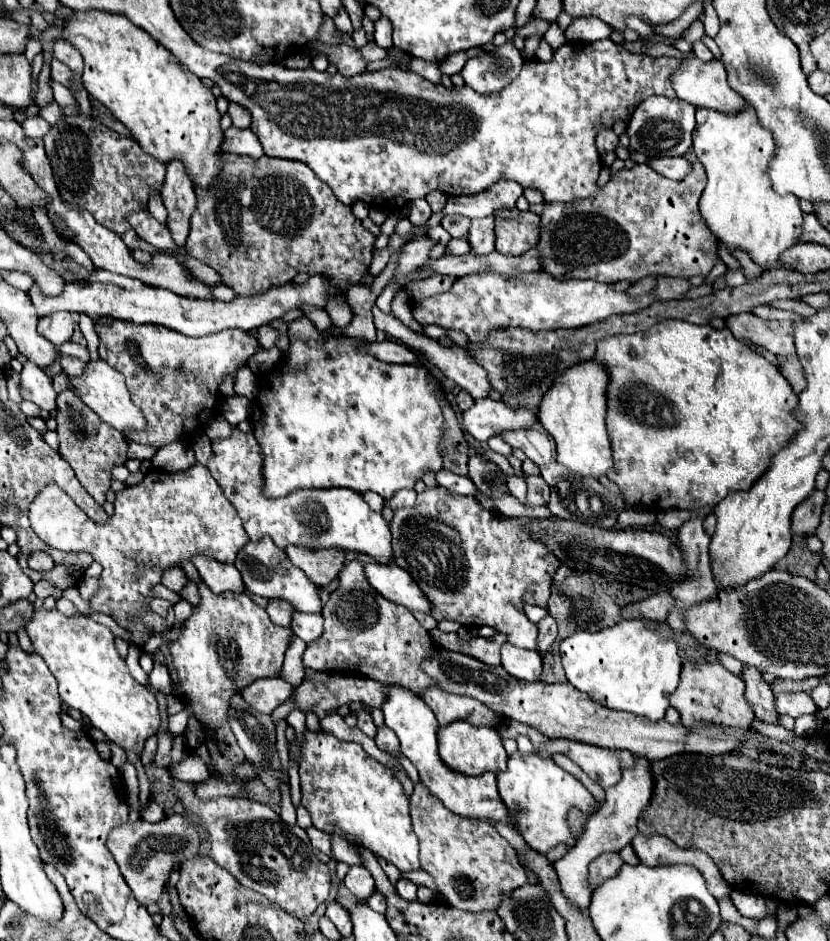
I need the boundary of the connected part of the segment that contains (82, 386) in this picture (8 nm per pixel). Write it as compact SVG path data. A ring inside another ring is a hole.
M103 359L89 361L83 375L69 377L69 389L73 393L77 393L87 403L87 407L91 407L105 423L109 423L117 431L145 429L145 419L143 419L141 411L137 411L137 407L129 399L129 391L125 387L125 377L119 371L115 371L113 367L109 367Z

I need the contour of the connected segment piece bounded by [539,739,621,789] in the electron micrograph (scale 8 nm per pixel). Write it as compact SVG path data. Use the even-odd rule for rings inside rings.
M553 739L549 741L547 749L539 751L539 755L551 759L551 753L555 751L569 755L569 759L573 759L603 789L615 785L621 779L619 759L613 755L611 749L601 749L601 747L593 747L593 745L579 743L579 741Z

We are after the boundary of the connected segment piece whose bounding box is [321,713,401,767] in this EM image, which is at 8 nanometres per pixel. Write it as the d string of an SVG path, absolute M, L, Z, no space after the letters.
M339 713L327 715L327 717L321 721L321 729L329 731L331 735L335 735L335 737L341 739L341 741L355 741L355 743L361 743L361 747L363 747L371 757L375 757L379 763L395 763L395 767L397 767L397 765L401 767L401 763L399 763L393 755L383 753L381 749L377 749L377 747L375 747L375 741L373 741L371 737L367 737L365 733L361 733L357 727L353 727L353 729L347 727L347 725L343 723L343 717L341 717Z

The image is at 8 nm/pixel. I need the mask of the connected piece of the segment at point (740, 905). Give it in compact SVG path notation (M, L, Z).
M733 891L733 893L731 893L731 899L733 899L737 911L739 911L743 917L749 917L749 919L755 919L755 921L775 917L773 913L769 913L769 909L767 909L767 905L765 905L765 899L763 899L761 895Z

